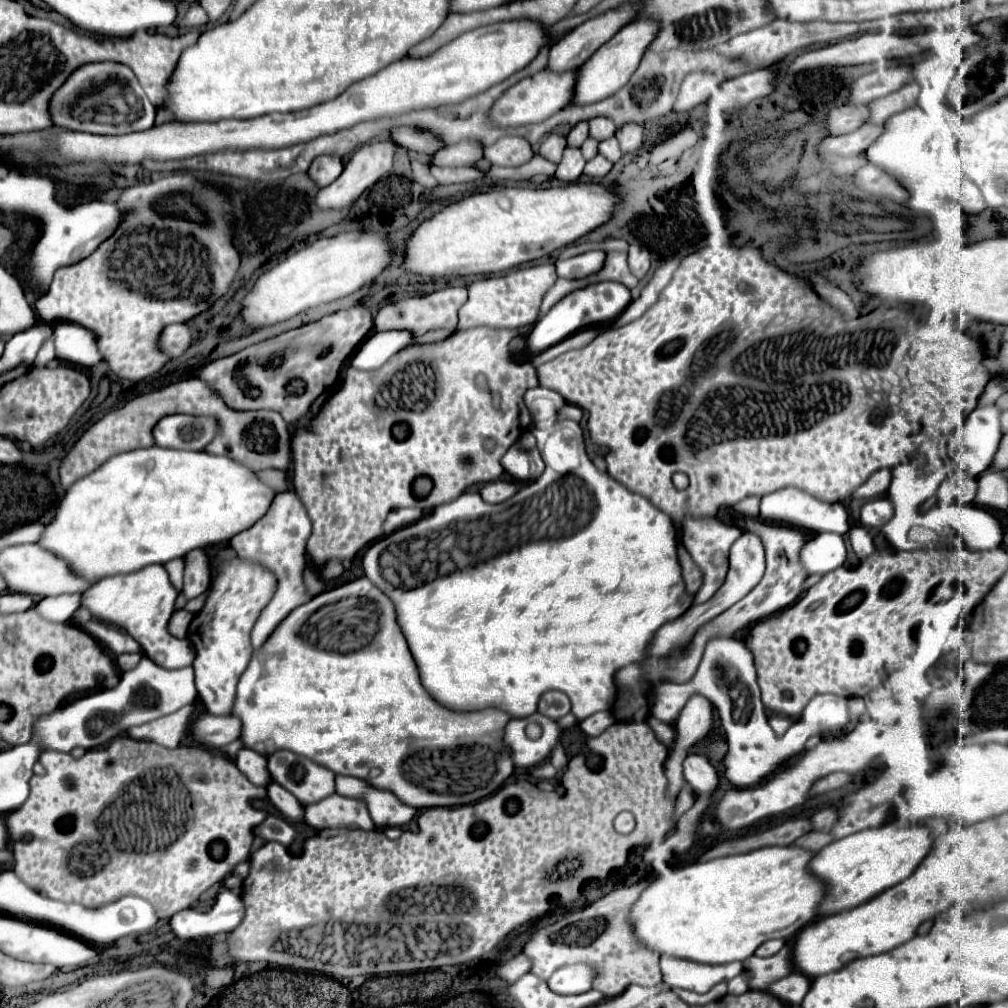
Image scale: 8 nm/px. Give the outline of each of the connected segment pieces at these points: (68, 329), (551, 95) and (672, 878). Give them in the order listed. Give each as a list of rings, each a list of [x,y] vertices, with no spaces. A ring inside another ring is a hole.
[[[57,323],[53,327],[53,335],[55,335],[57,359],[61,361],[89,369],[103,359],[103,355],[97,349],[95,335],[81,325]]]
[[[543,69],[531,77],[521,79],[517,85],[507,89],[491,107],[491,119],[495,125],[513,127],[513,125],[527,125],[539,123],[551,117],[555,111],[567,107],[575,95],[575,83],[579,77],[579,69],[569,69],[563,73],[555,73],[551,69]]]
[[[785,845],[785,847],[765,847],[765,849],[755,849],[743,855],[727,855],[727,857],[719,857],[719,859],[711,859],[711,861],[699,861],[699,863],[691,863],[685,867],[679,867],[673,871],[673,875],[663,875],[659,879],[655,879],[645,891],[643,897],[639,897],[639,901],[633,905],[631,909],[631,919],[635,925],[635,935],[653,951],[659,951],[661,955],[669,953],[673,957],[681,957],[681,959],[689,959],[689,961],[697,961],[697,963],[733,963],[733,961],[745,961],[747,957],[751,957],[755,953],[755,949],[769,941],[769,939],[791,939],[795,937],[795,933],[799,929],[803,929],[805,925],[809,925],[811,921],[817,919],[817,911],[819,905],[823,901],[823,897],[827,895],[827,887],[809,871],[809,863],[815,857],[813,851],[807,851],[803,847],[797,845]]]

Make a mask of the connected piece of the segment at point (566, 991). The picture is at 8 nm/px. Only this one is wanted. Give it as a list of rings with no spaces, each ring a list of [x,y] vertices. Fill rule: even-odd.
[[[575,963],[575,965],[565,965],[557,969],[551,979],[547,981],[551,991],[561,993],[561,995],[571,995],[571,993],[587,993],[593,987],[593,979],[597,969],[589,963]]]

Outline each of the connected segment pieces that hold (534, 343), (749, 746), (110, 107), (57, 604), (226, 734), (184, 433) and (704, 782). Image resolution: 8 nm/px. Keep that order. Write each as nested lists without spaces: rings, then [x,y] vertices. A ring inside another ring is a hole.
[[[603,281],[603,283],[587,285],[585,289],[577,289],[577,291],[569,293],[567,297],[563,297],[547,315],[543,315],[535,323],[533,333],[527,337],[527,347],[533,353],[541,353],[541,351],[553,347],[555,343],[563,341],[571,333],[583,329],[583,327],[597,325],[597,323],[611,323],[625,311],[625,307],[629,303],[631,303],[631,293],[629,293],[629,289],[623,283]]]
[[[717,637],[710,640],[705,648],[702,660],[697,669],[697,673],[693,678],[685,684],[677,684],[671,681],[663,681],[657,684],[653,691],[653,701],[651,711],[653,717],[659,719],[661,723],[673,725],[679,717],[679,713],[683,711],[685,703],[689,701],[689,697],[693,695],[701,695],[705,699],[711,701],[713,707],[717,707],[719,717],[723,721],[723,729],[727,733],[727,745],[729,751],[725,755],[725,775],[727,779],[737,785],[737,787],[751,787],[757,785],[759,781],[763,781],[767,775],[771,775],[775,769],[779,769],[785,761],[789,761],[791,757],[799,755],[805,751],[805,744],[811,735],[825,735],[831,731],[831,727],[843,727],[849,721],[849,697],[839,697],[839,695],[817,695],[811,699],[802,712],[802,717],[795,722],[783,737],[777,737],[773,733],[773,729],[767,723],[767,713],[765,707],[761,703],[759,697],[759,685],[757,685],[757,673],[755,673],[755,665],[753,665],[753,655],[749,651],[749,647],[745,645],[743,639],[735,637]]]
[[[89,63],[67,79],[51,101],[53,123],[57,129],[85,131],[97,135],[127,135],[153,127],[155,107],[135,81],[129,67],[119,63]]]
[[[57,595],[57,597],[45,597],[35,607],[39,615],[43,615],[47,621],[67,621],[69,619],[69,595]]]
[[[203,713],[193,723],[193,735],[199,743],[219,749],[219,747],[229,745],[231,741],[239,739],[241,721],[235,715],[217,717],[211,713]]]
[[[191,415],[163,417],[153,431],[155,445],[187,451],[203,451],[215,439],[217,433],[217,419]]]
[[[693,753],[687,755],[687,759],[683,763],[683,777],[691,783],[691,787],[695,789],[697,795],[715,791],[715,787],[719,783],[717,771],[709,763],[709,759],[703,755],[693,755]]]

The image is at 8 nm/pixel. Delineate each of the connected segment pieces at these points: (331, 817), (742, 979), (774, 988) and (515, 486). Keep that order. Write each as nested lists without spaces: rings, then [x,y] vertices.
[[[331,795],[319,803],[303,807],[303,819],[313,829],[347,827],[347,829],[373,829],[367,805],[363,799],[349,799],[341,795]]]
[[[741,973],[729,981],[729,993],[745,993],[749,989],[749,979]]]
[[[795,971],[795,973],[771,983],[767,989],[769,989],[771,995],[779,997],[781,1001],[799,1005],[803,1001],[803,997],[807,995],[807,991],[809,991],[809,979]]]
[[[491,481],[491,483],[485,483],[479,493],[485,503],[503,503],[509,497],[513,497],[519,489],[521,485],[513,481]]]

